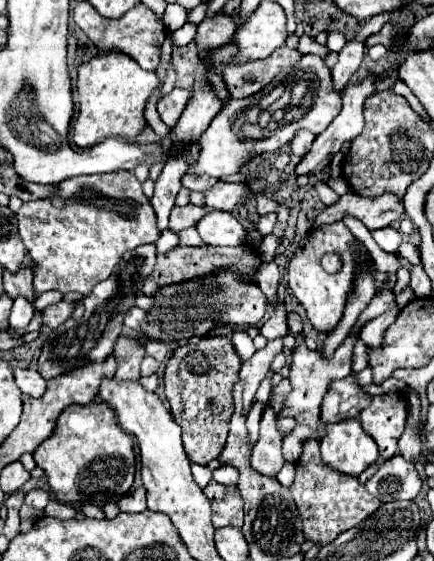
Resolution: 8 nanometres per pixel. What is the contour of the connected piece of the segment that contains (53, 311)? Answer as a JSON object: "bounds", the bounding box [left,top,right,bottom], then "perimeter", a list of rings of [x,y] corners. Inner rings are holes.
{"bounds":[43,300,75,328],"perimeter":[[[63,300],[59,304],[47,306],[43,310],[43,324],[47,324],[49,328],[57,328],[59,324],[71,318],[73,310],[75,310],[75,302],[63,302]]]}

